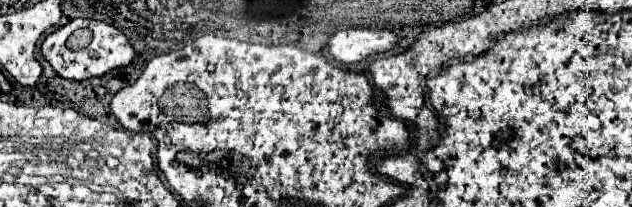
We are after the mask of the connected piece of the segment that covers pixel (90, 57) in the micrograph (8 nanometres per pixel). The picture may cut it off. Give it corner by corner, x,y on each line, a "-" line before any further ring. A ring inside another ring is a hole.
72,19
68,25
56,29
54,33
50,33
44,43
42,43
42,55
50,61
50,65
58,71
60,77
64,79
74,79
74,81
82,81
82,79
90,79
90,77
100,77
104,75
106,71
110,69
116,69
116,67
122,67
122,65
128,65
136,51
132,47
132,41
114,25
108,25
108,23
102,23
102,21
96,21
96,19
-
78,27
88,27
92,29
94,33
94,39
92,43
82,49
82,51
72,51
66,47
66,41
68,37
78,29

